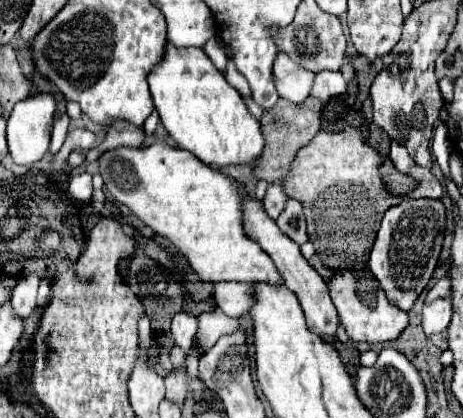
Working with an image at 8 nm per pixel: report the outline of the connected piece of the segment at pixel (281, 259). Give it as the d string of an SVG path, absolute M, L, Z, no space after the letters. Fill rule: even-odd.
M246 195L244 197L244 203L242 203L242 213L246 213L246 227L244 231L248 233L250 239L256 239L256 243L272 257L272 261L276 263L278 271L282 273L284 277L284 285L296 293L304 313L306 313L306 321L308 321L308 329L316 335L328 335L332 337L338 329L338 313L336 313L336 307L332 305L332 299L330 299L330 293L328 293L328 287L324 283L324 279L308 265L308 261L300 255L300 245L296 245L288 235L284 235L278 225L266 215L264 207L260 201L256 201L252 195Z

